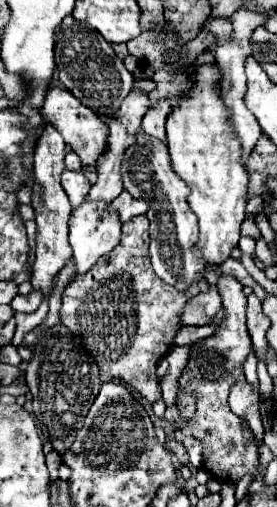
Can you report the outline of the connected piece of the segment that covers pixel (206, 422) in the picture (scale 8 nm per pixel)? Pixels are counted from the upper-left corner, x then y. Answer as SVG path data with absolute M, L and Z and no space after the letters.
M223 276L217 282L219 294L223 298L223 306L227 308L227 318L219 324L213 336L201 338L191 344L189 360L179 376L179 388L193 392L195 398L195 414L181 432L185 436L193 436L203 446L203 468L211 474L213 480L225 484L237 484L245 474L259 472L259 454L253 432L245 418L237 416L229 408L229 392L235 386L235 368L243 368L245 360L253 352L249 342L249 332L245 326L245 308L247 298L243 294L243 286L231 278Z

